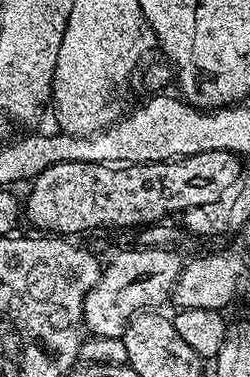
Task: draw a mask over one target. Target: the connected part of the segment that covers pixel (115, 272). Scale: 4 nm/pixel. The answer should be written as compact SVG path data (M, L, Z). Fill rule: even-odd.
M137 245L127 251L118 251L102 268L102 276L84 297L82 321L93 337L122 338L128 321L142 311L161 308L162 302L174 293L176 281L182 276L184 259L166 245Z

